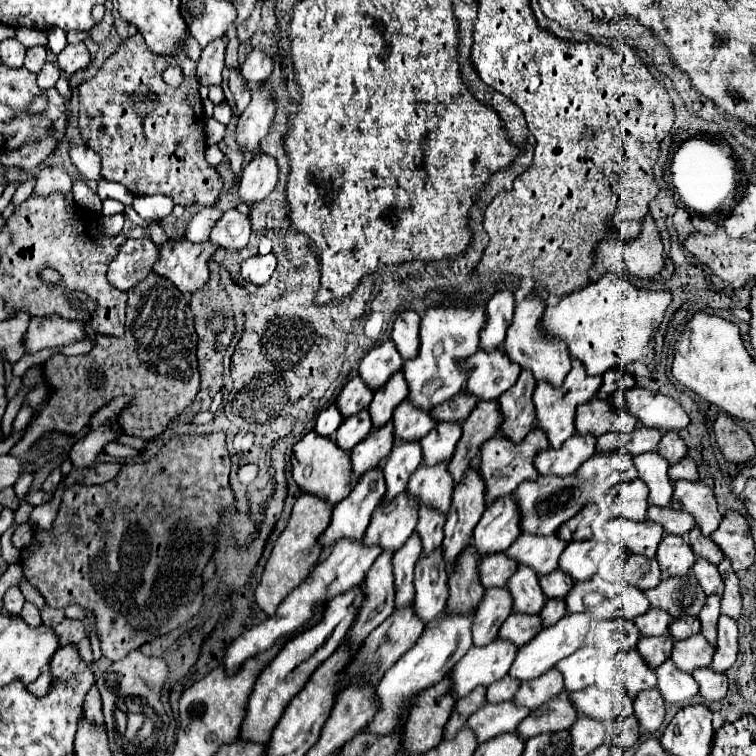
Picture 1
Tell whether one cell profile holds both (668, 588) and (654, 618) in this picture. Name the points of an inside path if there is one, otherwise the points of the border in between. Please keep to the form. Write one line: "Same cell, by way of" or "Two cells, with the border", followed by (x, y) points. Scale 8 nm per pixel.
Two cells, with the border (650, 607), (656, 607), (657, 609), (664, 609), (665, 611), (668, 611), (669, 615), (672, 617), (672, 620)

